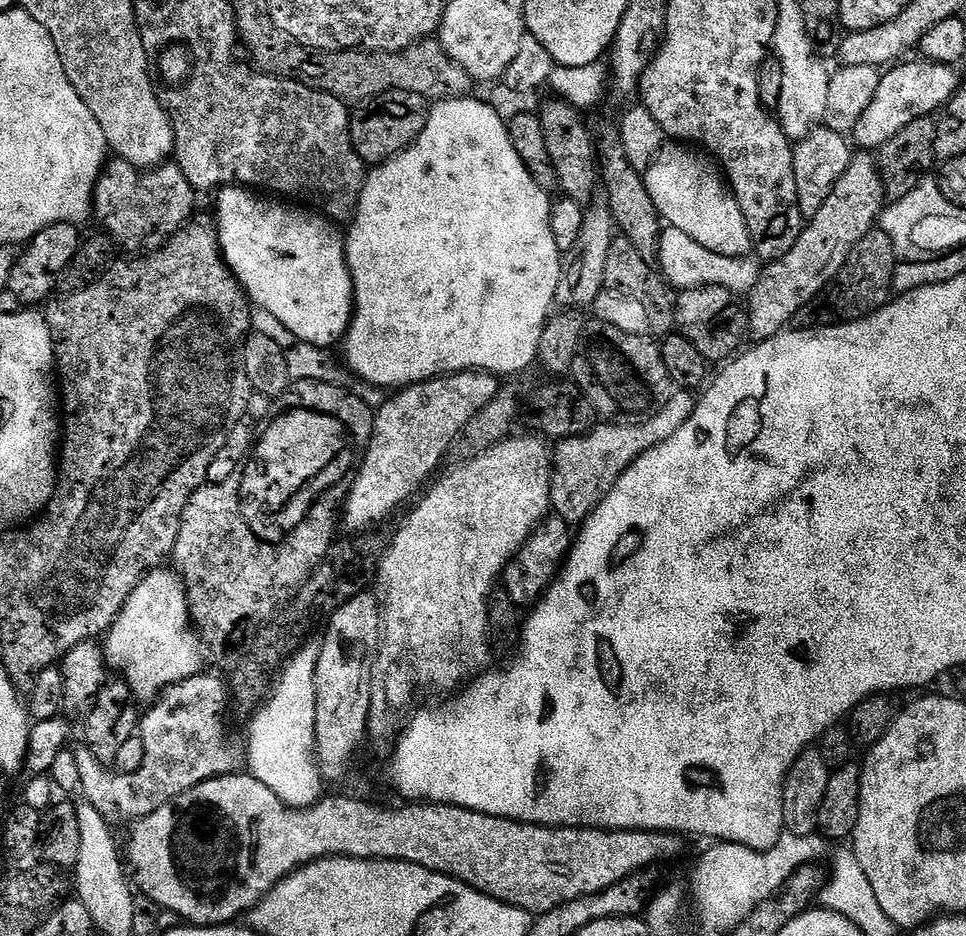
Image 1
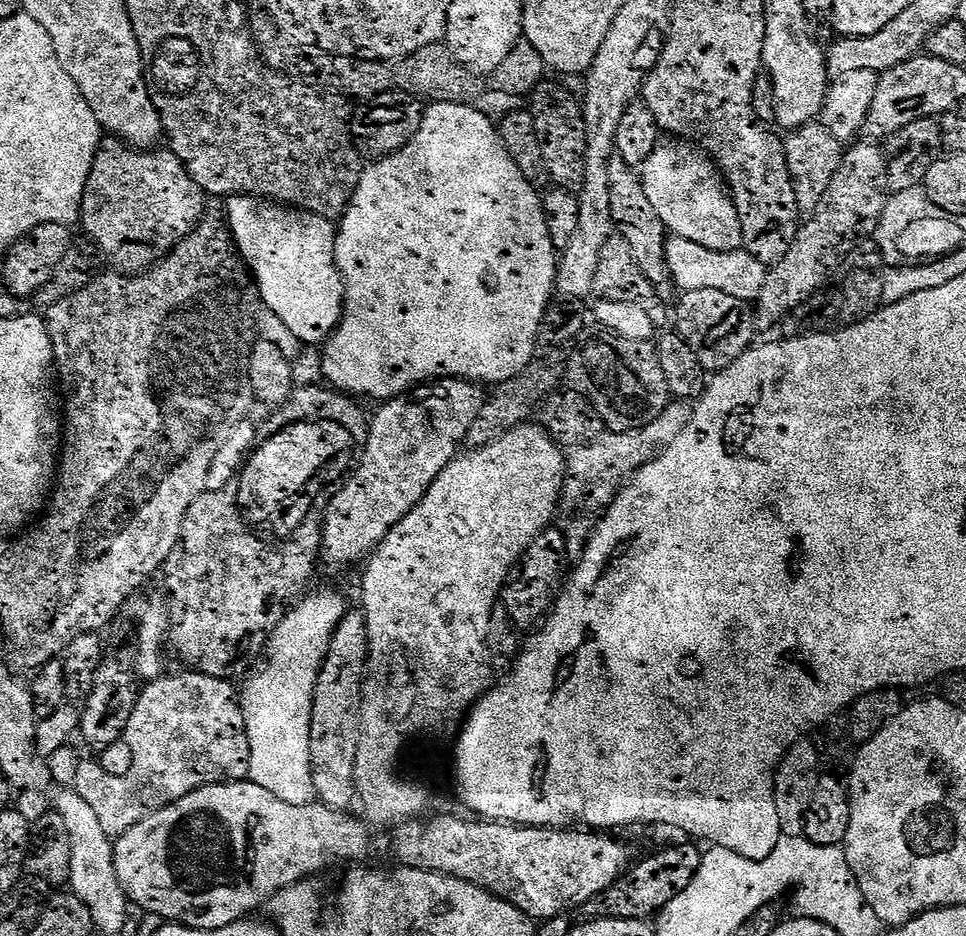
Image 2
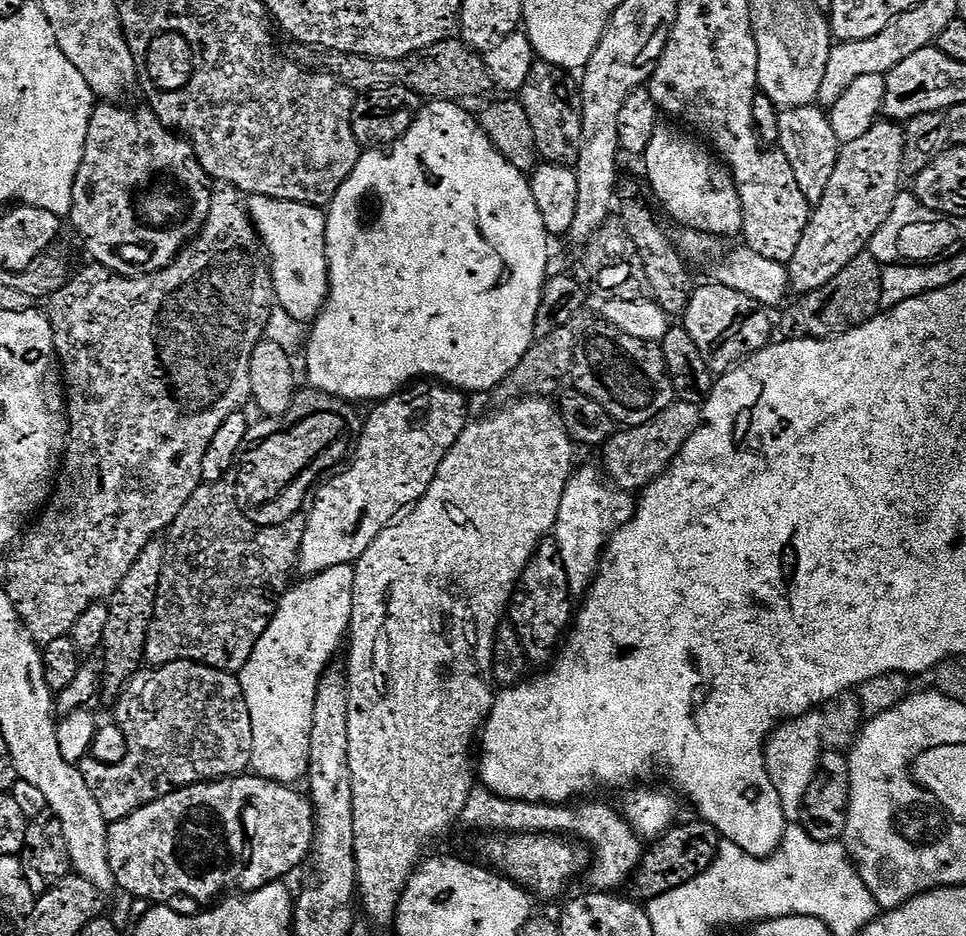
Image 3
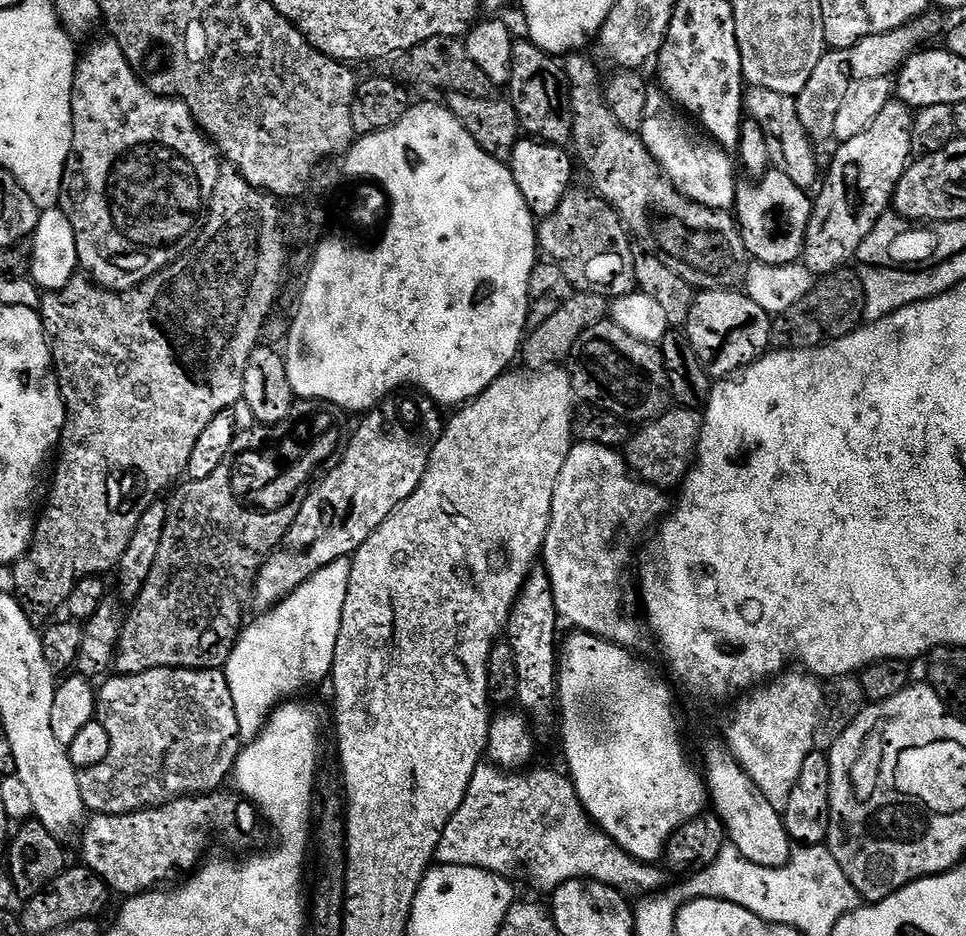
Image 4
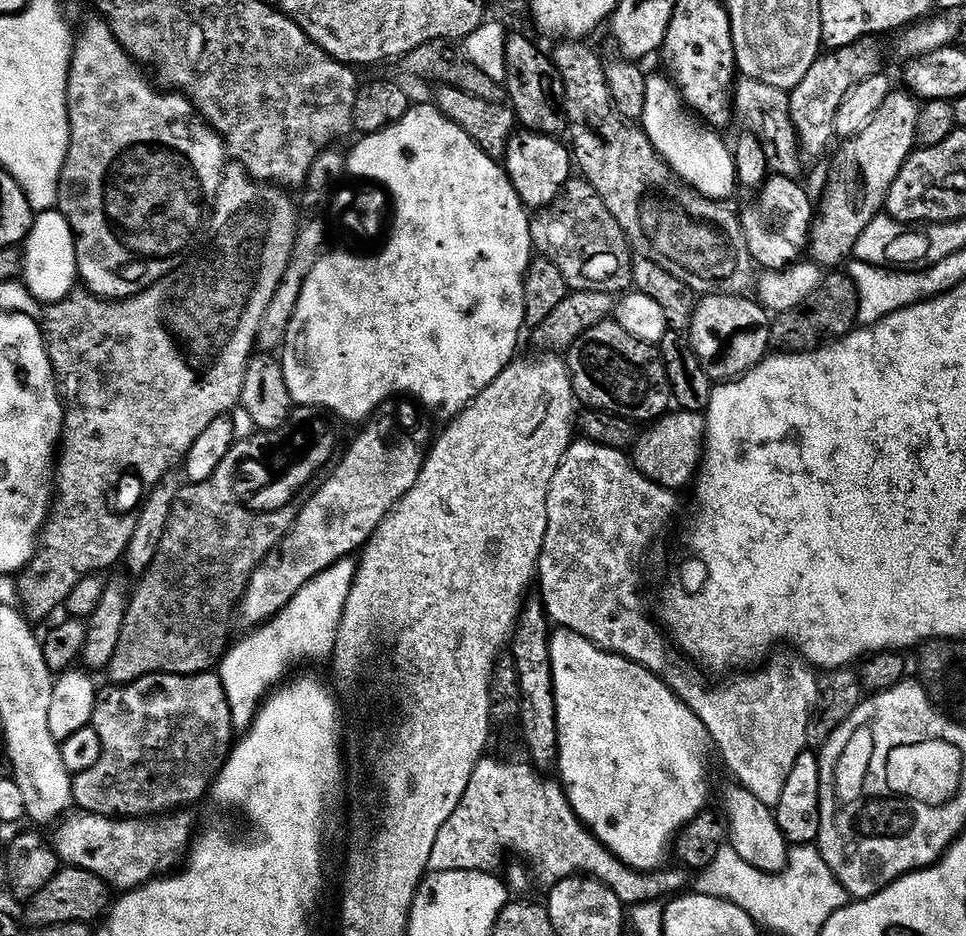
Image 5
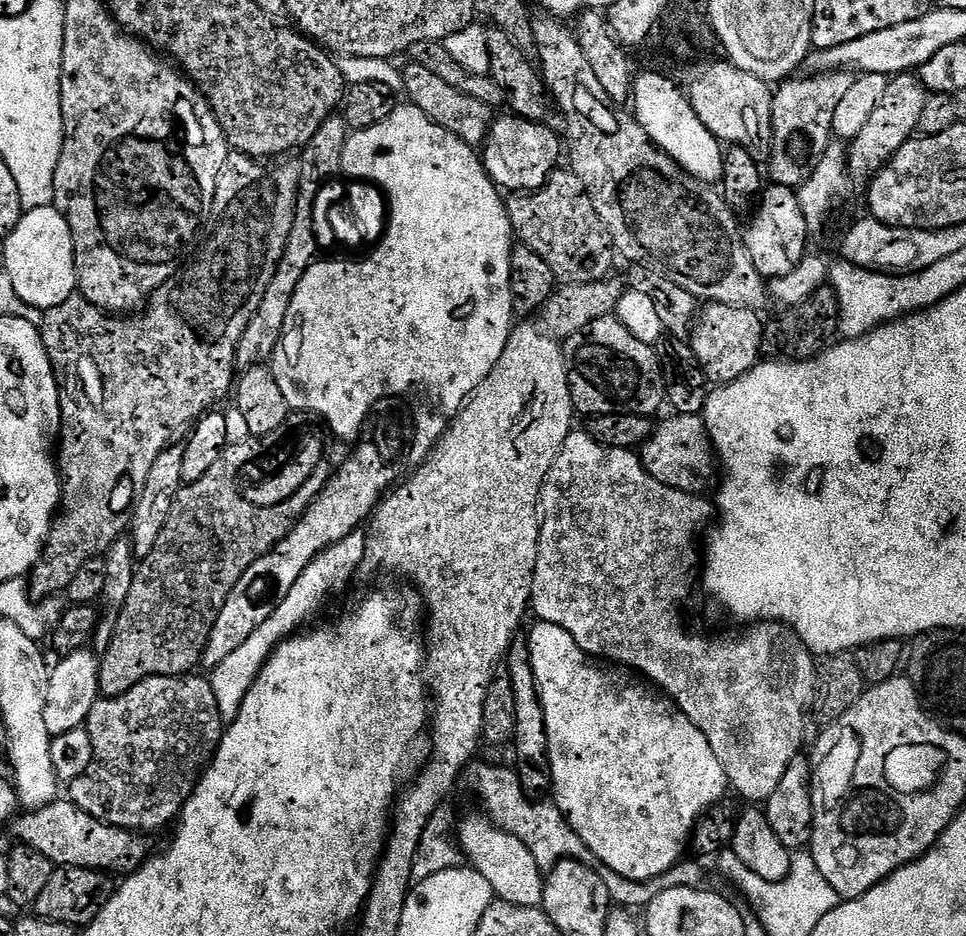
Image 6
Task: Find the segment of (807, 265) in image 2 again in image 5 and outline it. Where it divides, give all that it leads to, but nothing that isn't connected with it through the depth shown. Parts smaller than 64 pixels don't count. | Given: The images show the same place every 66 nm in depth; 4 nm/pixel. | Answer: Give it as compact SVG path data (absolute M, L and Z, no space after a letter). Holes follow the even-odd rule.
M893 90L886 102L878 106L878 114L874 114L874 118L866 122L866 130L843 141L844 149L836 156L836 165L832 168L824 201L818 204L818 211L812 222L807 247L810 256L812 252L811 259L821 269L839 269L836 267L840 263L843 265L853 255L855 243L872 220L881 215L894 178L917 147L916 131L921 105L911 91L903 91Z

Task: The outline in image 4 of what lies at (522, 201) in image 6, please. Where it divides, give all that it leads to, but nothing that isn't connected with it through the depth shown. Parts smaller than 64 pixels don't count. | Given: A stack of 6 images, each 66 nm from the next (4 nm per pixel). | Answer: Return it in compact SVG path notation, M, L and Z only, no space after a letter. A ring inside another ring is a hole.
M569 191L554 214L538 224L538 244L549 261L566 274L577 293L615 298L633 292L629 281L636 275L633 241L615 208L599 195ZM629 240L629 241L628 241ZM632 243L632 244L631 244ZM628 280L628 284L626 283Z

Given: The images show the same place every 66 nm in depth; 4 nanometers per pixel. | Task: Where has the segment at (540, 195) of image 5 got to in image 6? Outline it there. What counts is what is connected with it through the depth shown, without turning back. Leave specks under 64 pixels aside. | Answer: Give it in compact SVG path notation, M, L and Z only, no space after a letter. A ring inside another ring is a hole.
M507 114L508 116L504 116L495 121L492 127L488 130L488 138L484 141L482 145L482 159L484 162L484 168L488 171L488 177L491 178L492 183L496 185L497 188L501 190L507 190L509 193L512 194L524 194L527 193L529 190L539 190L544 187L545 184L548 183L550 177L557 171L558 165L556 163L559 162L560 156L562 160L562 140L555 136L554 133L551 132L550 129L547 128L547 123L544 122L537 122L535 120L526 120L523 119L515 114Z

